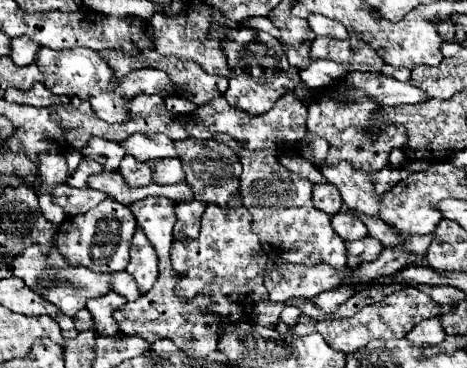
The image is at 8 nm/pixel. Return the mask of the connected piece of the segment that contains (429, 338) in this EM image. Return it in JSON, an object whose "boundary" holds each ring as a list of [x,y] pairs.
{"boundary":[[[428,318],[426,322],[420,322],[418,326],[414,326],[406,338],[414,344],[414,346],[424,346],[424,344],[438,344],[446,338],[444,328],[440,324],[440,318]]]}

